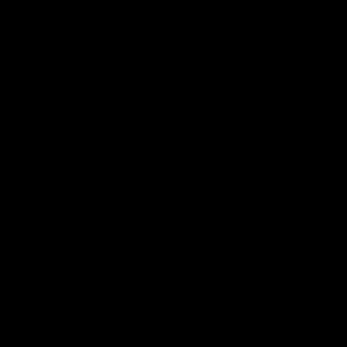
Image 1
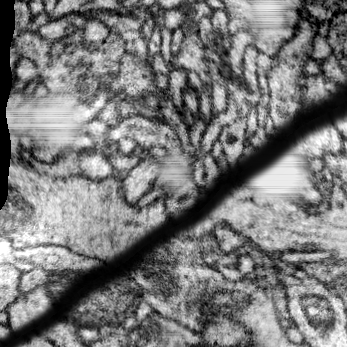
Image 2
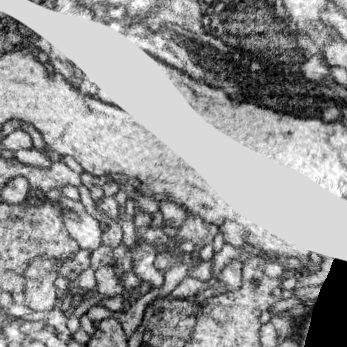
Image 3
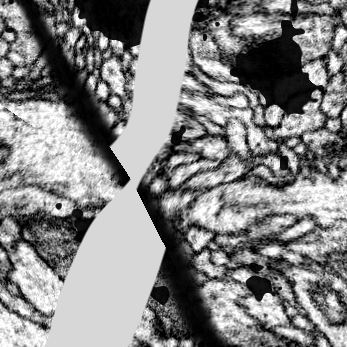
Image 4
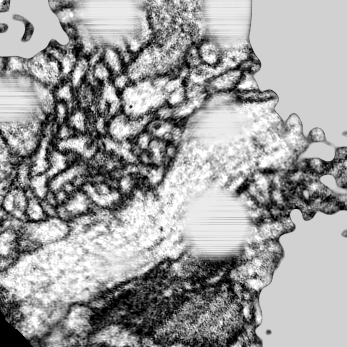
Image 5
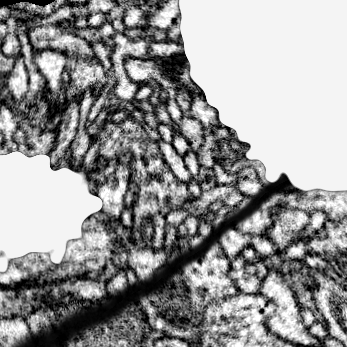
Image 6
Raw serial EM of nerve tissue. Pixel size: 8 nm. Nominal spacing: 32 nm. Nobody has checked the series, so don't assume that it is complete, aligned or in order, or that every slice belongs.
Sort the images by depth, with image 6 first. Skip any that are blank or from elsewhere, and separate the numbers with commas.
6, 4, 2, 5, 3

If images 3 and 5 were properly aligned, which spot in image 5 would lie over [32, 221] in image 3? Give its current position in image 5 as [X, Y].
[178, 45]

